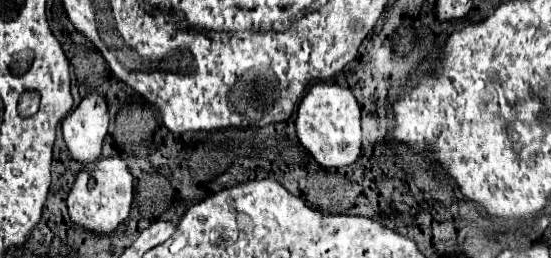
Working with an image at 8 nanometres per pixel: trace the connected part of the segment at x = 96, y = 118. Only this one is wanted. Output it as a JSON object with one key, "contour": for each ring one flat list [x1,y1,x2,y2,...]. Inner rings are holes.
{"contour":[[87,95,77,109,63,121,63,139,77,161,93,161,101,155,101,145,109,127,109,107,103,95]]}

